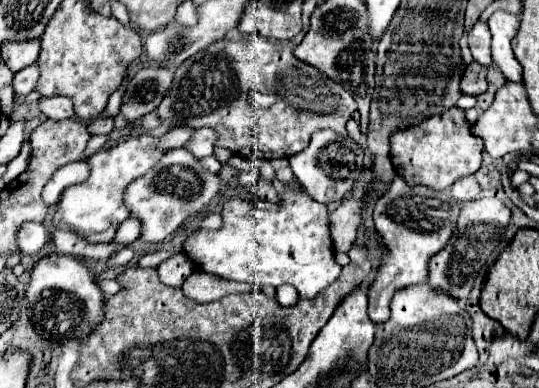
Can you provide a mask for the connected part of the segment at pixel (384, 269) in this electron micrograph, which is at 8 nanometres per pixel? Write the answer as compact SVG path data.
M396 176L376 204L374 204L374 226L380 236L380 242L386 244L386 256L382 258L376 278L368 288L368 316L374 324L382 324L390 316L390 300L396 290L410 284L426 280L428 258L442 250L456 228L460 206L446 190L426 190L426 186L408 186L400 176Z

